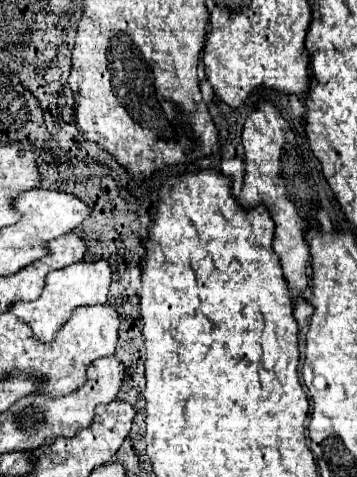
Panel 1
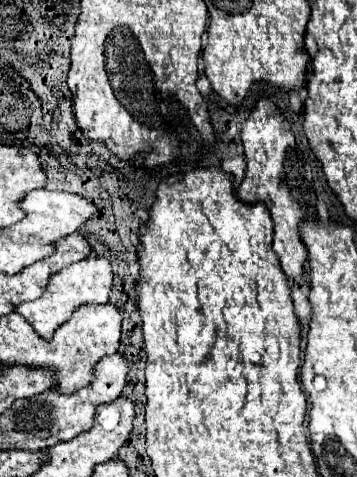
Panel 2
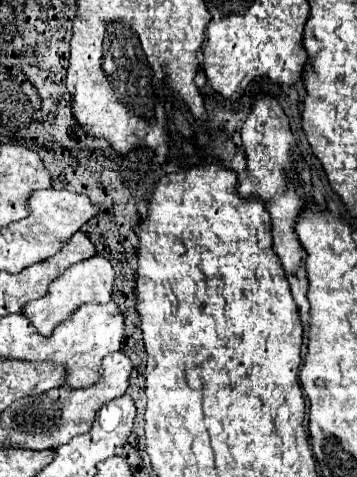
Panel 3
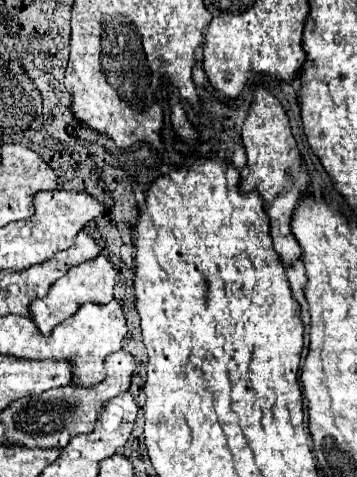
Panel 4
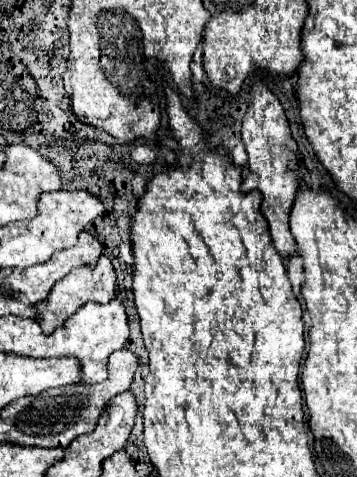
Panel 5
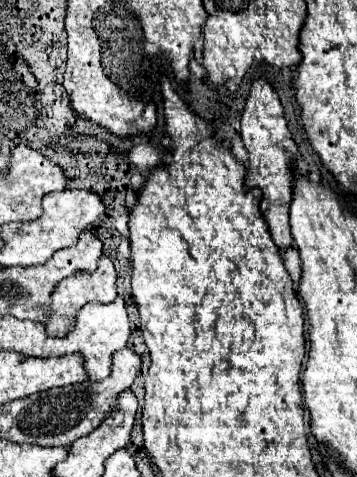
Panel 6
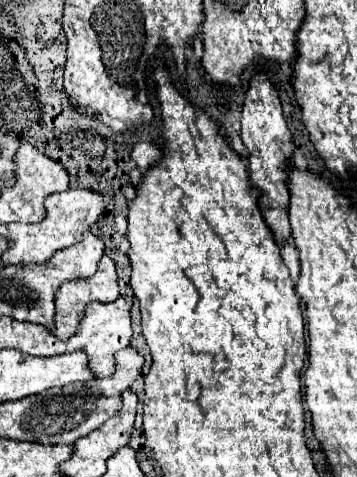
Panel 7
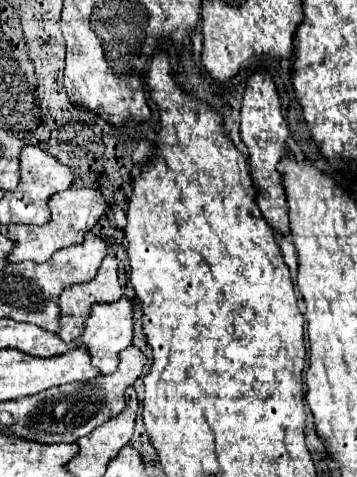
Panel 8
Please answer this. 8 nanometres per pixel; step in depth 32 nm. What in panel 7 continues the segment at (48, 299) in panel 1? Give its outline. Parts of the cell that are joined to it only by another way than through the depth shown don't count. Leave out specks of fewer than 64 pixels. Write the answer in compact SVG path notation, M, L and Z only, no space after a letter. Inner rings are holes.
M104 256L100 260L96 276L92 280L74 280L62 284L56 296L56 330L54 334L60 340L68 340L76 334L78 324L86 306L94 300L98 302L114 302L120 298L120 286L116 278L116 264L112 258Z

